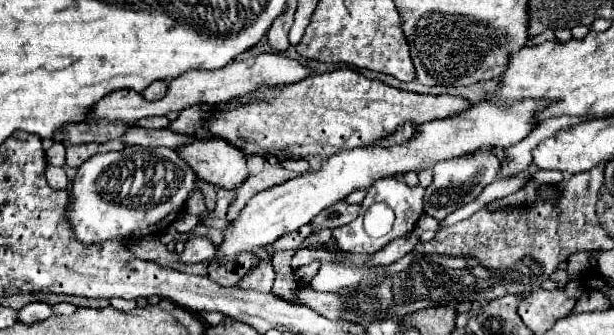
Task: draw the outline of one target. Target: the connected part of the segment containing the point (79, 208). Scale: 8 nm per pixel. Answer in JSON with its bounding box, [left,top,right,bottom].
[67,148,197,244]

